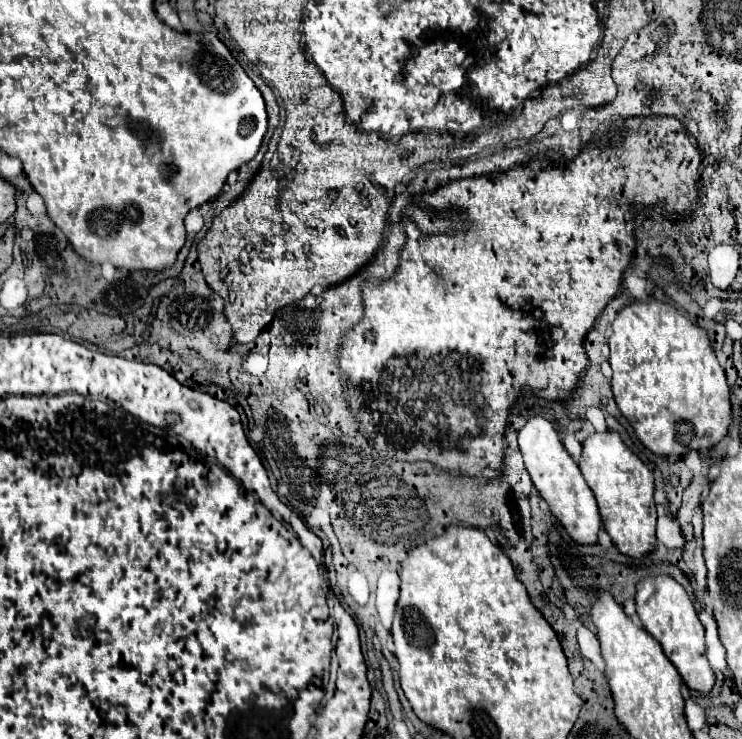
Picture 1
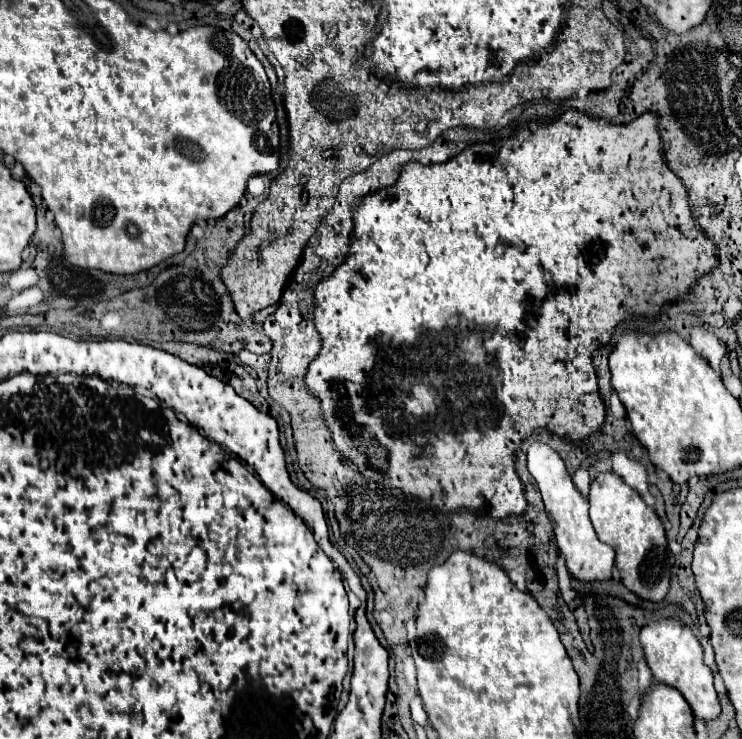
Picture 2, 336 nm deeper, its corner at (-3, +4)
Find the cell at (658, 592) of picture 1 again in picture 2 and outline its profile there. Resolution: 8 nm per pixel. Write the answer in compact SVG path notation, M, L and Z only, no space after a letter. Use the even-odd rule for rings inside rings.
M678 618L654 620L642 628L640 644L644 648L646 662L652 670L654 680L660 680L680 690L686 702L692 706L694 716L704 718L704 720L718 718L720 702L712 684L712 670L704 664L704 650L702 650L700 640L692 632L692 626L680 622Z

